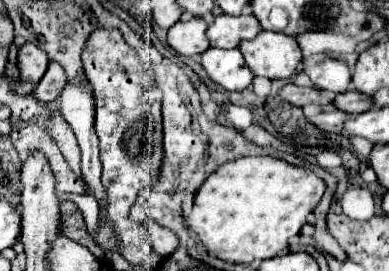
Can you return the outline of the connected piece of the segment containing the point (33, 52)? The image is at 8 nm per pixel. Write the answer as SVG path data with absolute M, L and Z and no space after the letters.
M25 43L19 49L19 57L17 57L17 67L21 73L21 81L29 81L33 85L37 85L41 81L41 77L45 75L49 65L49 59L45 55L45 51L33 47L33 43Z

